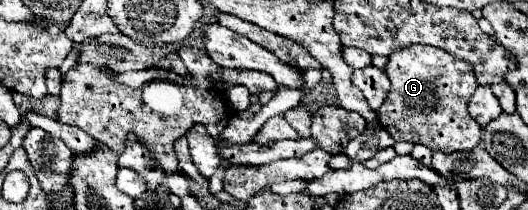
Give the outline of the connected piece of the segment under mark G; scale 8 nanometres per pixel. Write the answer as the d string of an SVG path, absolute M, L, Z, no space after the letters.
M414 44L388 56L386 74L392 82L392 88L386 102L378 110L378 120L392 138L424 144L446 154L472 150L478 146L482 128L468 114L468 102L478 88L470 64L460 62L436 46Z

